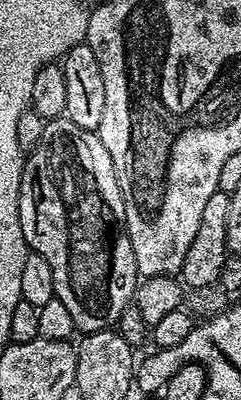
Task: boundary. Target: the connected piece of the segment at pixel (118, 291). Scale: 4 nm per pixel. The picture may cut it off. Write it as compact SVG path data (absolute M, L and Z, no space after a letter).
M58 118L46 123L39 144L25 157L25 169L19 186L19 226L23 226L23 238L29 243L30 252L38 252L43 258L47 258L48 264L51 265L51 270L55 274L55 299L67 306L74 329L81 334L112 329L118 323L124 308L134 299L139 273L135 262L135 250L131 250L131 238L125 228L125 203L115 174L115 166L111 162L111 154L107 154L107 146L103 146L97 132L83 130L67 118Z

